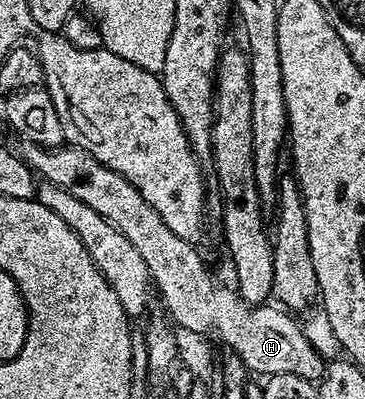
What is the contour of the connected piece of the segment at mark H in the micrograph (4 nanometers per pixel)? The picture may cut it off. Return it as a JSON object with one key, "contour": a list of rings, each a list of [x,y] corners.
{"contour":[[[27,142],[21,146],[20,157],[32,171],[45,182],[64,189],[64,193],[72,193],[72,197],[84,201],[84,205],[96,209],[108,225],[120,229],[120,233],[132,241],[140,257],[144,257],[144,265],[148,265],[150,282],[157,298],[159,295],[166,306],[165,314],[177,326],[205,337],[212,336],[215,331],[230,346],[229,350],[240,357],[246,370],[255,376],[295,375],[311,381],[321,380],[324,360],[309,343],[309,334],[302,332],[301,325],[294,320],[297,318],[281,306],[252,306],[242,300],[236,290],[214,287],[213,277],[198,256],[199,248],[187,239],[176,237],[176,233],[164,225],[160,213],[140,197],[124,176],[100,165],[96,157],[78,147],[63,145],[47,149],[38,143]]]}

